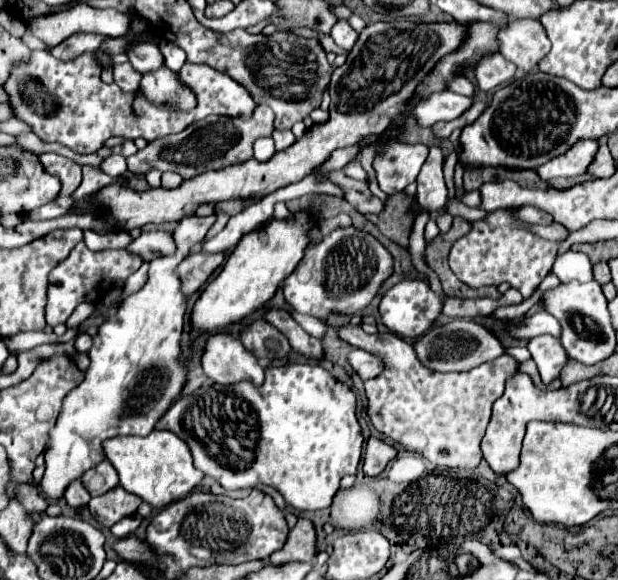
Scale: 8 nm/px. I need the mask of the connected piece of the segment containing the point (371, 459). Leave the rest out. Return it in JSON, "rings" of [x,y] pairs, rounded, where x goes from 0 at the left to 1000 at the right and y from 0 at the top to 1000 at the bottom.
{"rings":[[[599,753],[595,767],[592,767],[592,784],[589,784],[589,816],[599,822],[608,822],[621,812],[621,805],[628,802],[631,791],[641,788],[641,771],[628,767],[625,760],[612,757],[612,753]]]}

